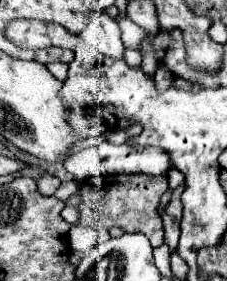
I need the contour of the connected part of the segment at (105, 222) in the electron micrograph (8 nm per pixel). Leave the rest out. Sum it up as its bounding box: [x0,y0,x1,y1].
[79,175,167,247]

